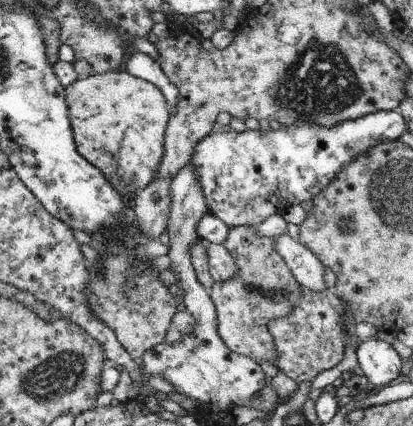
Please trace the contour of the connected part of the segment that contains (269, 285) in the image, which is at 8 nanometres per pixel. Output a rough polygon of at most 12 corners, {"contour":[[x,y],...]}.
{"contour":[[229,229],[238,274],[209,292],[232,352],[276,366],[268,322],[301,286],[276,237]]}

